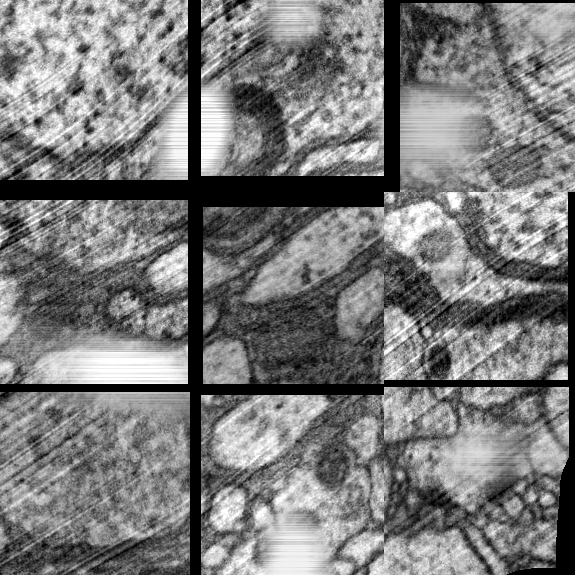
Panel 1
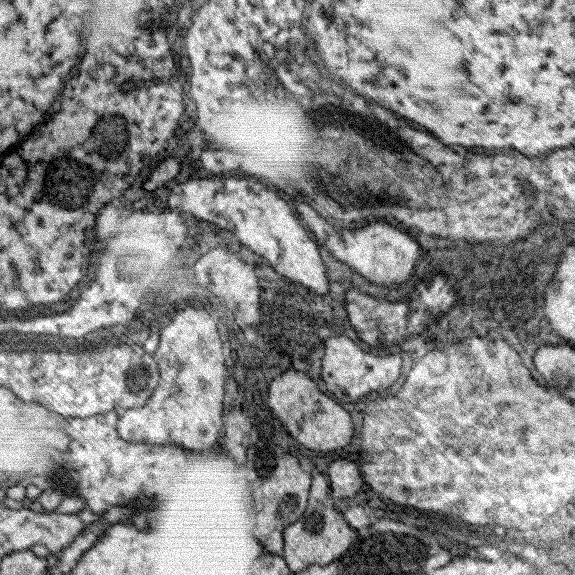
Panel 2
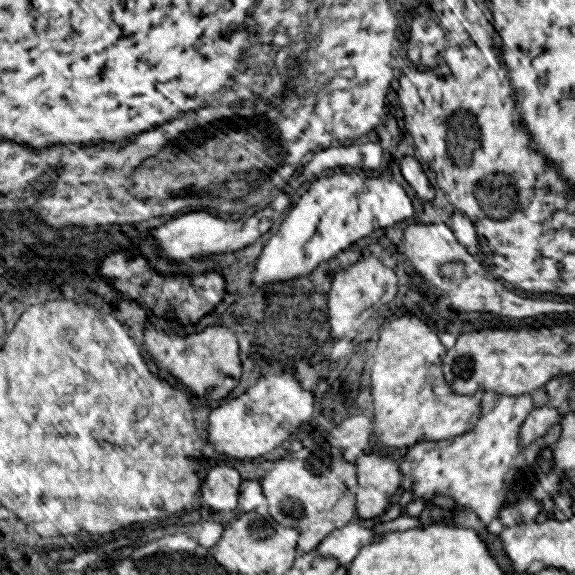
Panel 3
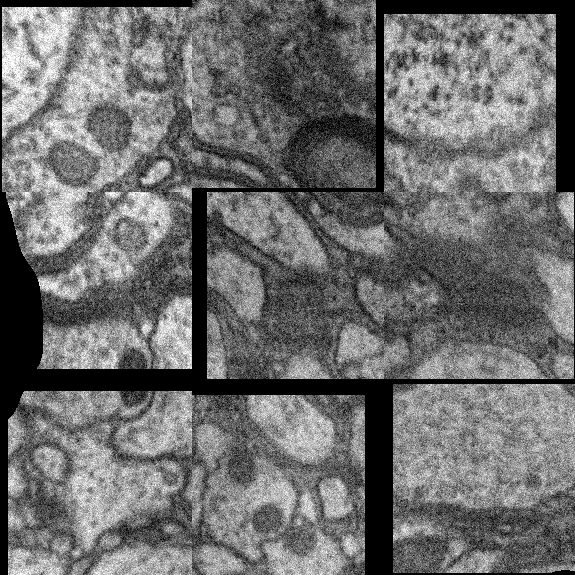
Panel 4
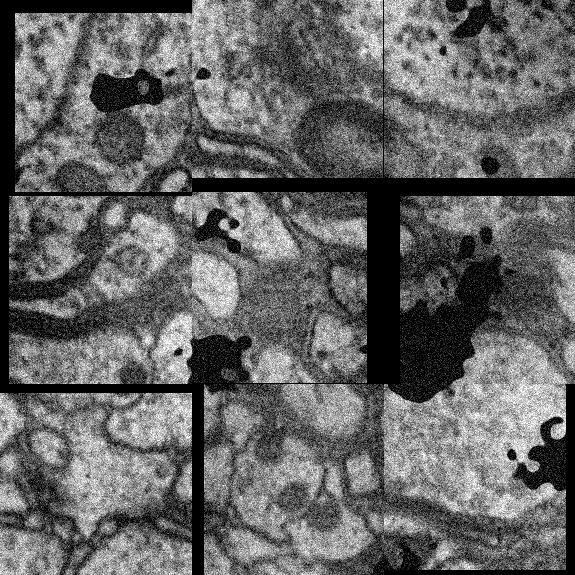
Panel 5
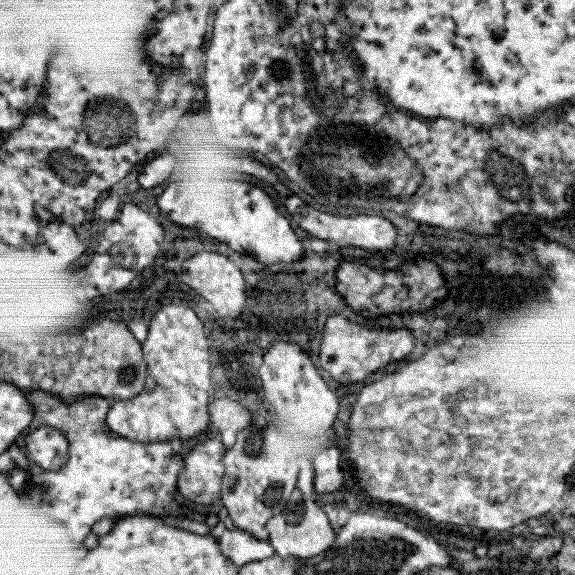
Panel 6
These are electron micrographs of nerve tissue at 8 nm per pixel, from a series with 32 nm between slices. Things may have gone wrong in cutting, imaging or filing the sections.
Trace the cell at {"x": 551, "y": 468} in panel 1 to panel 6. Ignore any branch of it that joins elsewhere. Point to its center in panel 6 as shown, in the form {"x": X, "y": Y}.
{"x": 4, "y": 464}

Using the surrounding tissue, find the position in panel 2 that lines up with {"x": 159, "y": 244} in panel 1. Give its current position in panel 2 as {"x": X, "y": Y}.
{"x": 414, "y": 222}

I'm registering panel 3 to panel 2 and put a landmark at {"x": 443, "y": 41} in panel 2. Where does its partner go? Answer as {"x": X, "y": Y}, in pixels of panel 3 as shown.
{"x": 121, "y": 50}

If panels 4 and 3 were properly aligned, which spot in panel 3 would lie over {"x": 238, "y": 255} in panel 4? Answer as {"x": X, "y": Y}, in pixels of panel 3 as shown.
{"x": 357, "y": 262}

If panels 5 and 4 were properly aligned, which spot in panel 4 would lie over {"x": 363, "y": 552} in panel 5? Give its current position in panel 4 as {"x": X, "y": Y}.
{"x": 337, "y": 574}

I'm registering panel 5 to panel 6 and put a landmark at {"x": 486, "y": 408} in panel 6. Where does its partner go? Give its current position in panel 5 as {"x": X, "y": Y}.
{"x": 475, "y": 390}

